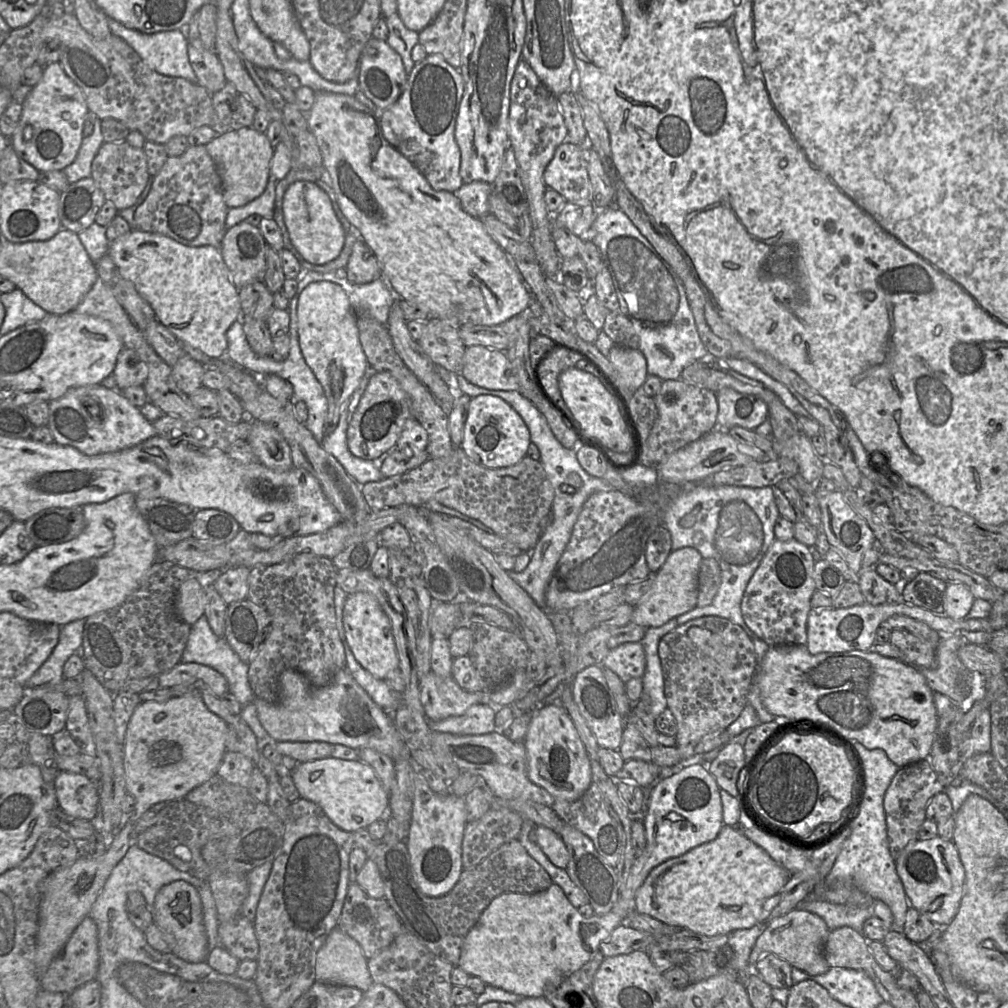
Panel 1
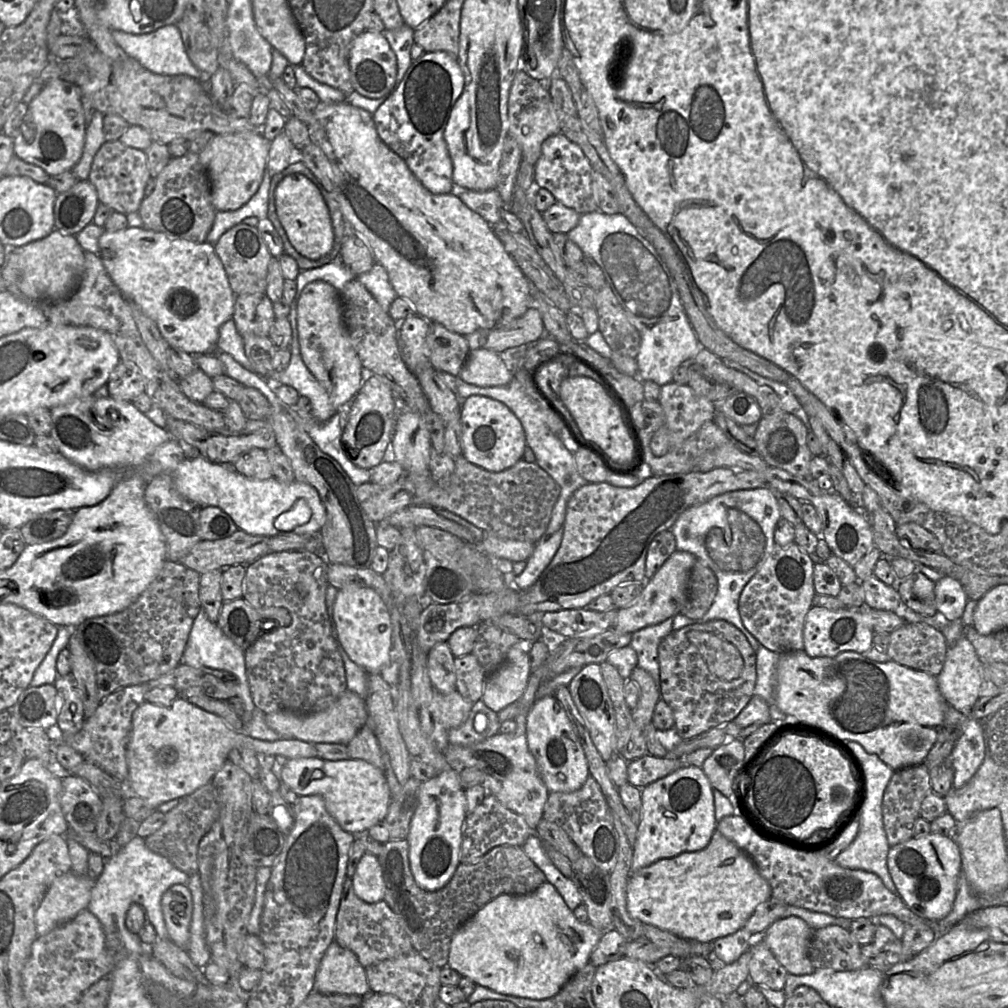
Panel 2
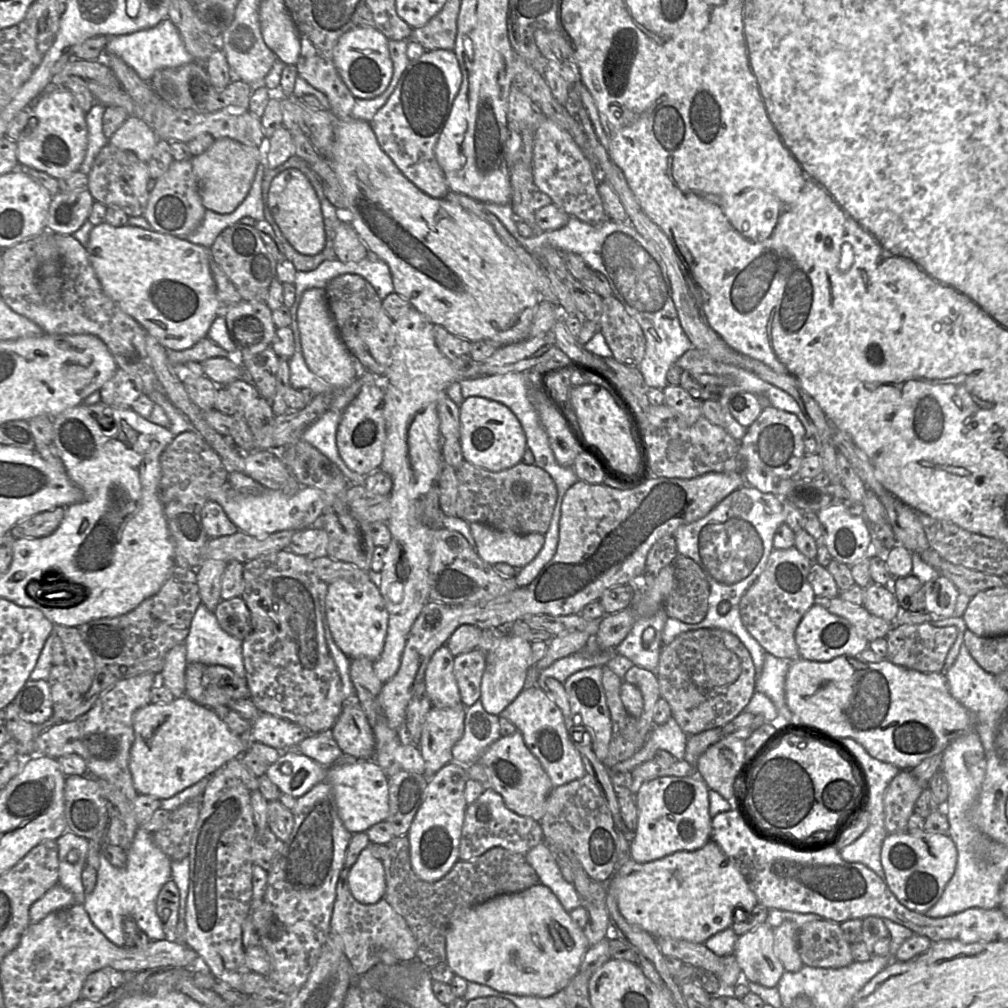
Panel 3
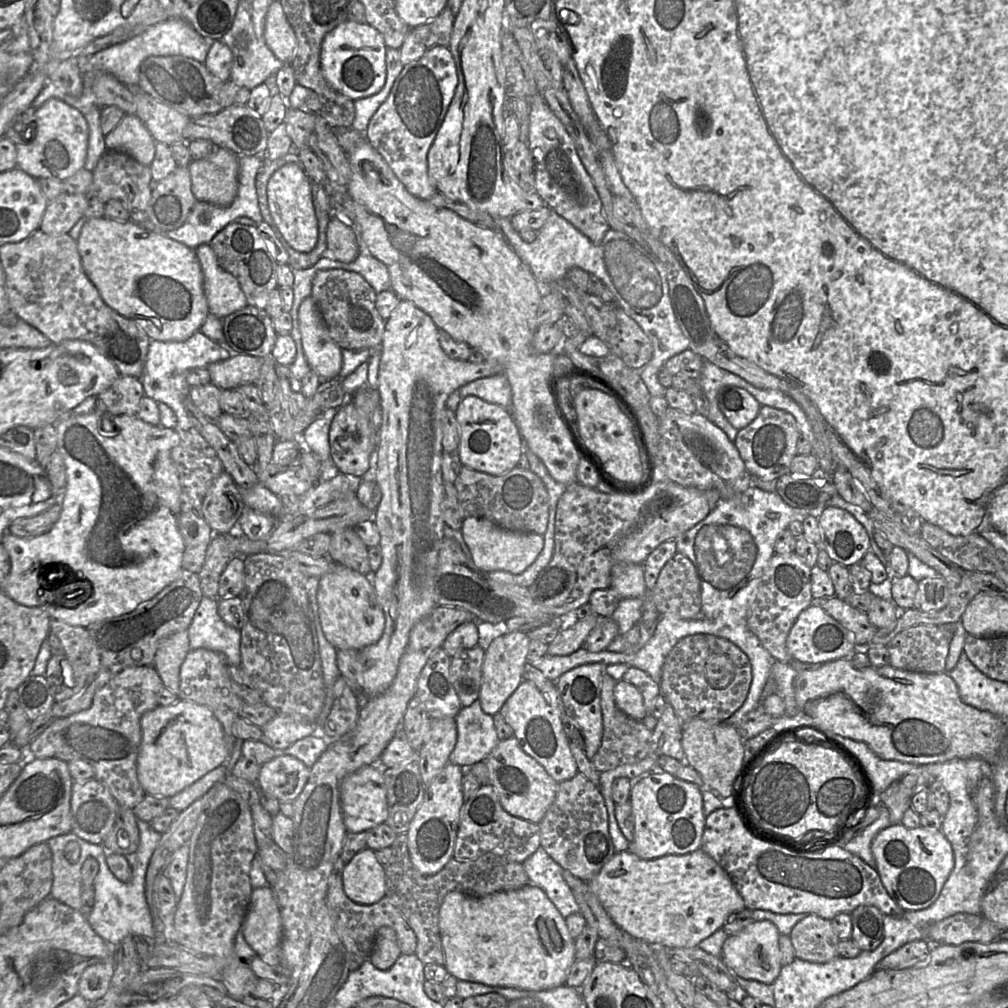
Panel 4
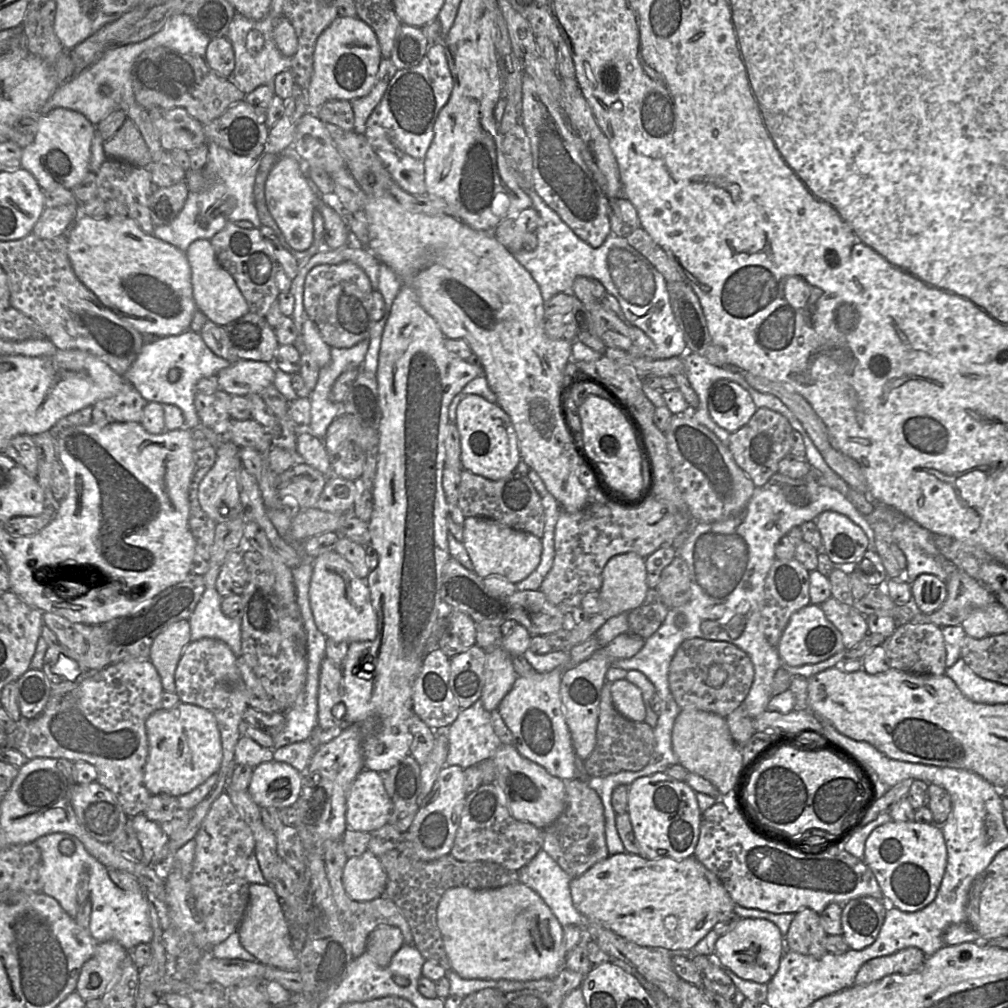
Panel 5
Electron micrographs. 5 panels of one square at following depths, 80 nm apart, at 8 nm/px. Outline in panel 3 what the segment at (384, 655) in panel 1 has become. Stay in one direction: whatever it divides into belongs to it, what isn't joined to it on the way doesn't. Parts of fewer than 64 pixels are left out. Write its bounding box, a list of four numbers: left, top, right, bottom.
[323,578,388,660]

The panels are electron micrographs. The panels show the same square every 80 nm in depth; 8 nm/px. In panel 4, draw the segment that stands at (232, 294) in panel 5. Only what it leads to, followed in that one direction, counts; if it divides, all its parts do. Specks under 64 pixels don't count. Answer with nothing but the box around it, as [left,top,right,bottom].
[195,244,248,319]

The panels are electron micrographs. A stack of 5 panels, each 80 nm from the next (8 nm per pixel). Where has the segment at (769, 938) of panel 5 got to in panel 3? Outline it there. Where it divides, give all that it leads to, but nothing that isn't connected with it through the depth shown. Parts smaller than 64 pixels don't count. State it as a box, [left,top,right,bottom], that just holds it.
[733,923,786,987]

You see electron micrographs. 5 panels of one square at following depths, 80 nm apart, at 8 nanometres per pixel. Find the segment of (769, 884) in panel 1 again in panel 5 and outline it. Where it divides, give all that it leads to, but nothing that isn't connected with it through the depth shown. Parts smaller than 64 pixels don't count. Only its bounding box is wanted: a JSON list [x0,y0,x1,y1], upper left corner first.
[570,852,736,952]

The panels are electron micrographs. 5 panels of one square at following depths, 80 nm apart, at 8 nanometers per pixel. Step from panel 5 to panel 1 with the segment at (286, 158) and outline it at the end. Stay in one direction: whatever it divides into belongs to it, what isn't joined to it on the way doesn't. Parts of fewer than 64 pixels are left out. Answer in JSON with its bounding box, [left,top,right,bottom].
[283,180,346,265]

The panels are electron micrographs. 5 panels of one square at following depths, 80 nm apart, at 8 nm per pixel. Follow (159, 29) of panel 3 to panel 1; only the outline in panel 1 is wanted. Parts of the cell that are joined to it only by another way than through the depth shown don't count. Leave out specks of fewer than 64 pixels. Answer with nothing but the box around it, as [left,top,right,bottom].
[108,17,198,84]

